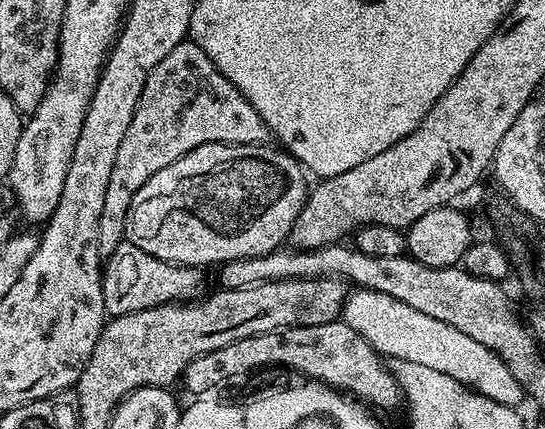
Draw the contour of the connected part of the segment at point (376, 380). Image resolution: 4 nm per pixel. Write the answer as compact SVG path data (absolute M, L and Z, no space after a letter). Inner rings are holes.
M343 320L266 332L243 338L234 344L226 344L226 348L206 352L185 367L182 386L196 394L192 396L204 396L207 395L204 394L207 390L222 385L227 378L248 374L263 366L289 366L290 369L305 374L305 379L332 386L372 408L381 406L384 410L396 410L402 406L400 386L385 359Z

